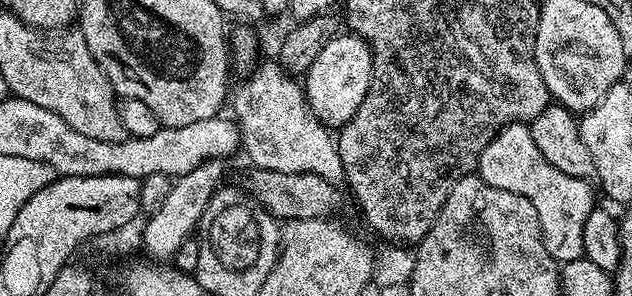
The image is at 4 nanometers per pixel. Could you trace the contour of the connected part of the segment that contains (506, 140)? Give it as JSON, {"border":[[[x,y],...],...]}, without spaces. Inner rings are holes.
{"border":[[[511,124],[502,128],[480,154],[477,174],[489,182],[489,186],[521,194],[533,202],[533,210],[537,210],[537,218],[541,222],[545,250],[549,250],[553,259],[560,262],[584,259],[585,222],[597,206],[596,189],[591,189],[588,181],[565,174],[557,170],[557,166],[545,162],[545,154],[537,150],[528,125]]]}

